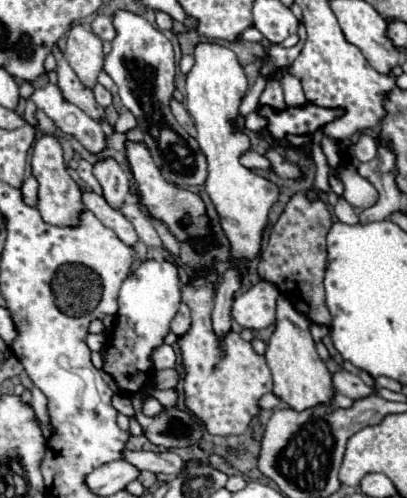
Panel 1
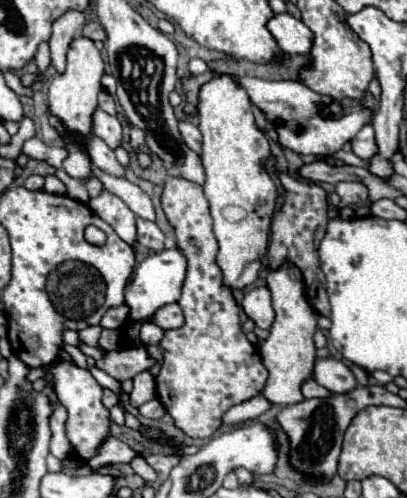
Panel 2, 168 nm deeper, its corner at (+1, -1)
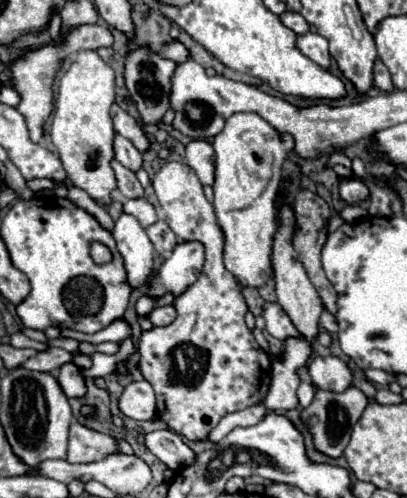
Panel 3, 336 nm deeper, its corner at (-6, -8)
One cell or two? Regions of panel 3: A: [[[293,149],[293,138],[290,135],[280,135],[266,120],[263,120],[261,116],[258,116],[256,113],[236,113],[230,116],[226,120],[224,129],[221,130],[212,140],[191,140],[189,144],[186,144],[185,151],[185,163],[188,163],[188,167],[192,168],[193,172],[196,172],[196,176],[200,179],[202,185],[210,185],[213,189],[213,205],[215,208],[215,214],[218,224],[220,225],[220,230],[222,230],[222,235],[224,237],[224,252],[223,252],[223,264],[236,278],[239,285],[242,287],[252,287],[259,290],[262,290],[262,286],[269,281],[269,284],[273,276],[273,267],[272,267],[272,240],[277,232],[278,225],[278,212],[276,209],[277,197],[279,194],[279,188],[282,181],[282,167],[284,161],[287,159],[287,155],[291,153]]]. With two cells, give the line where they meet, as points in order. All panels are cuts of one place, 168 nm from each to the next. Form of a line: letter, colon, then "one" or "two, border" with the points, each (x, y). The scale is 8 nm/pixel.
A: two, border (212, 140), (214, 153), (212, 185)

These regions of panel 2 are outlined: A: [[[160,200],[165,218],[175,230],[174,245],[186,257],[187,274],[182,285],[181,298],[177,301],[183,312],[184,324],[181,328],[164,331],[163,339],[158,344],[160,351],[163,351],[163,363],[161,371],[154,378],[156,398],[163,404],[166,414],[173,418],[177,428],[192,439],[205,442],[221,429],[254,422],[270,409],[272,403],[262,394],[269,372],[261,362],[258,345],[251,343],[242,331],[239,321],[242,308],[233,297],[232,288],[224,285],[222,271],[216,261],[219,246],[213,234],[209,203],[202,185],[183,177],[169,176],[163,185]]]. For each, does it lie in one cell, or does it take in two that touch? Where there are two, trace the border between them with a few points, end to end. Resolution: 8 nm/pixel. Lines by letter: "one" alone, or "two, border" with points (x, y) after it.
A: two, border (261, 394), (256, 394), (231, 406), (220, 418), (223, 427)

